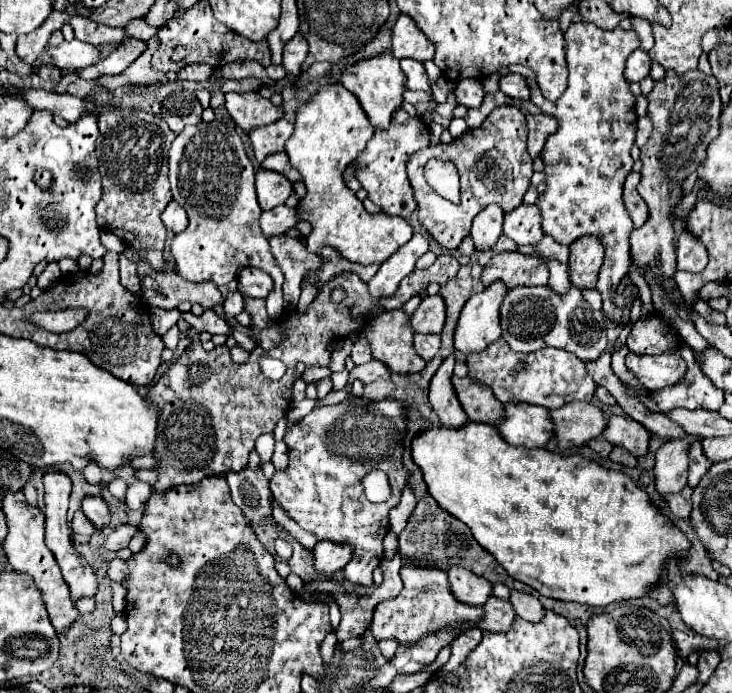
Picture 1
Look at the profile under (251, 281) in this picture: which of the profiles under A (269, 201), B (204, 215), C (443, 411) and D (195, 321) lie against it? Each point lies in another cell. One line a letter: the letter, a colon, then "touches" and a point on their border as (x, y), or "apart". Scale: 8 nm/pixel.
A: apart
B: touches (264, 272)
C: apart
D: apart

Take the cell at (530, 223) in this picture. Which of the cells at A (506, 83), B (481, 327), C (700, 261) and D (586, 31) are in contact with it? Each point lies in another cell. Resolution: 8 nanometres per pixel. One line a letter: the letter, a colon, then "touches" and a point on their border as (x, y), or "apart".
A: apart
B: apart
C: apart
D: touches (541, 218)

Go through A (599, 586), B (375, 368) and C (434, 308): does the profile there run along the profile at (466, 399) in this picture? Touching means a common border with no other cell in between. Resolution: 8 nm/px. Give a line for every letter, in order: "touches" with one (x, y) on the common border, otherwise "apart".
A: touches (481, 422)
B: apart
C: apart

